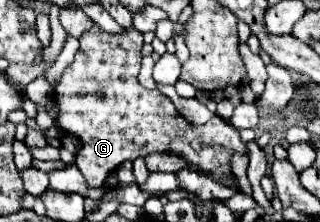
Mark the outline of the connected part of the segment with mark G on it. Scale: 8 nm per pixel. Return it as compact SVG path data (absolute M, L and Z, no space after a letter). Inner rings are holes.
M93 25L79 41L81 47L73 63L67 65L55 87L55 101L59 107L57 125L83 141L75 163L89 185L101 187L107 175L121 163L151 151L173 151L187 157L197 169L213 171L219 177L231 173L231 153L245 151L239 131L221 117L213 117L205 125L195 127L177 113L171 99L161 91L141 87L137 75L141 67L143 35L137 29L129 27L123 35L109 35L99 25Z

